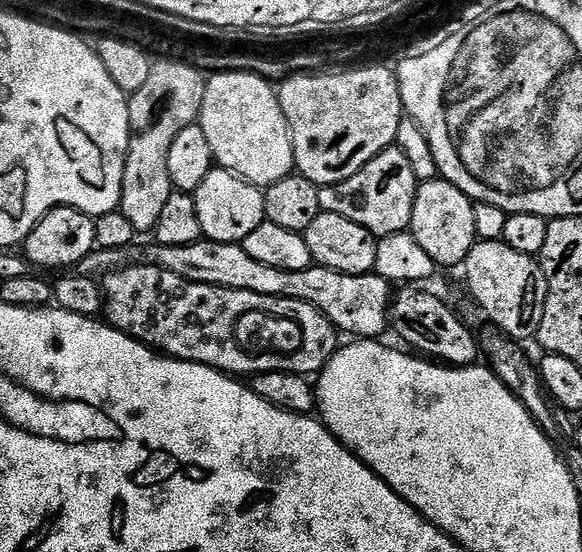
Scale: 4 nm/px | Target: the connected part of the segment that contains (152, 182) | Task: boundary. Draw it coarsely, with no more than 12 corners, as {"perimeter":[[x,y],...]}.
{"perimeter":[[153,65],[128,99],[118,209],[155,231],[174,193],[168,161],[197,125],[205,75]]}

